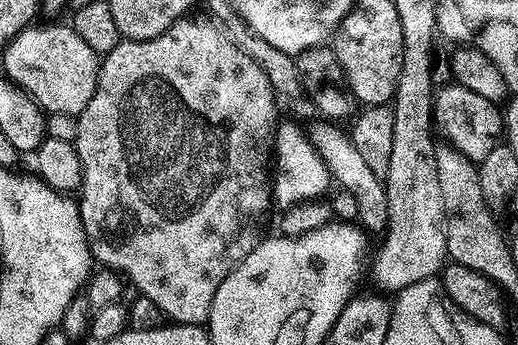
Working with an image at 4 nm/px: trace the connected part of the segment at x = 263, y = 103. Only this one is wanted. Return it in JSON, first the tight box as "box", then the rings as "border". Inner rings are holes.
{"box":[74,18,280,325],"border":[[[191,18],[177,20],[169,30],[152,39],[123,39],[112,51],[102,56],[97,89],[93,97],[89,97],[87,108],[77,117],[79,124],[74,145],[77,157],[81,157],[83,170],[83,186],[77,195],[79,216],[87,234],[87,241],[91,244],[92,260],[100,268],[118,273],[128,284],[131,282],[138,294],[149,297],[149,301],[157,305],[160,313],[171,318],[168,320],[172,324],[203,325],[211,312],[213,297],[217,289],[221,289],[221,281],[229,277],[231,270],[242,259],[253,253],[264,234],[263,214],[273,207],[273,187],[269,182],[268,163],[273,155],[275,128],[280,116],[278,117],[279,111],[275,108],[275,90],[269,85],[269,77],[261,73],[261,65],[257,65],[257,61],[253,61],[249,53],[242,51],[222,27],[206,18]]]}

